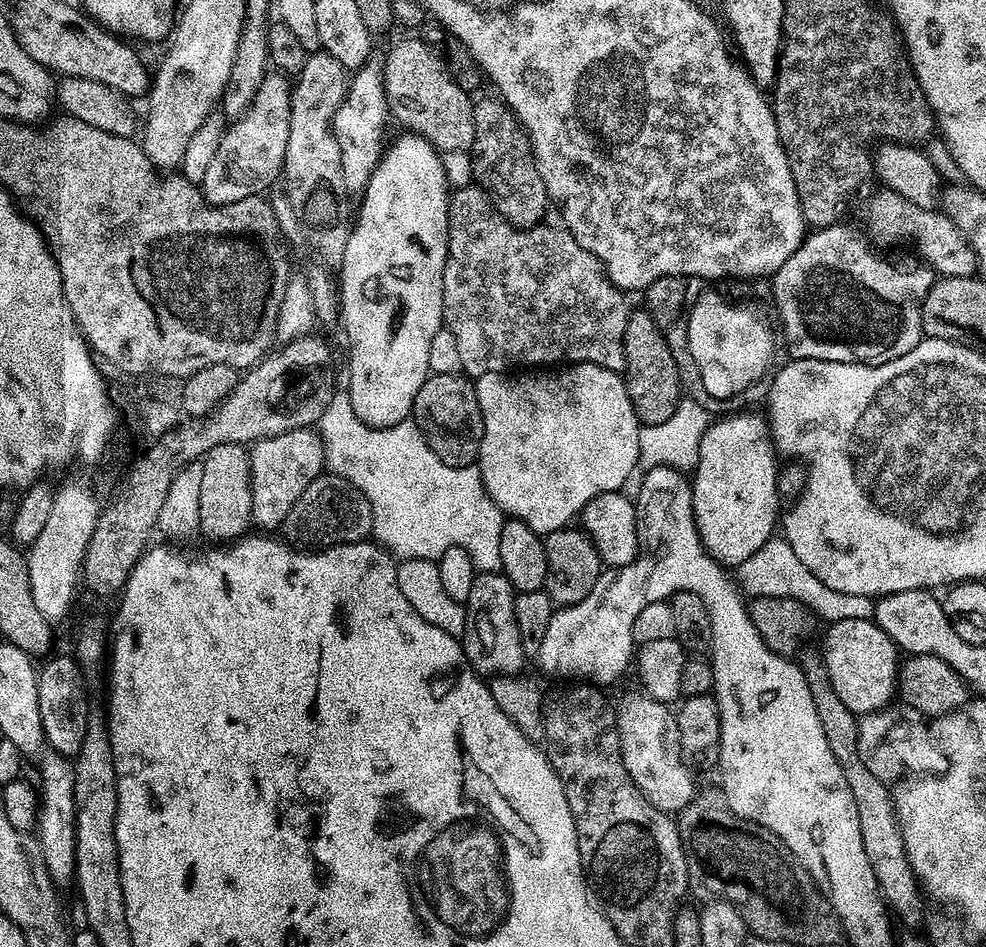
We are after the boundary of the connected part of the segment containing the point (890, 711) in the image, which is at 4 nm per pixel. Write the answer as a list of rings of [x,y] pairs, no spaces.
[[[907,706],[896,707],[881,708],[879,712],[871,712],[859,717],[858,720],[858,754],[862,754],[862,762],[866,762],[866,770],[870,770],[870,774],[874,774],[874,778],[885,782],[899,782],[919,773],[916,771],[923,766],[924,760],[928,760],[932,756],[931,750],[924,748],[934,740],[929,721],[918,710]]]

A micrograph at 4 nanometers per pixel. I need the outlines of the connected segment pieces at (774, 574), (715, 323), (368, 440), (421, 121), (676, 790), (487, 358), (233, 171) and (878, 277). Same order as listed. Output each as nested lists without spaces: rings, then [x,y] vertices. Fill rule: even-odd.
[[[773,536],[766,545],[762,546],[762,549],[740,564],[736,569],[736,580],[747,597],[790,598],[792,601],[800,602],[828,624],[843,619],[871,620],[875,617],[873,597],[842,594],[841,591],[830,590],[816,575],[807,570],[806,566],[802,565],[802,560],[782,536]]]
[[[704,292],[696,298],[688,309],[688,345],[690,358],[694,358],[694,366],[700,375],[699,387],[704,387],[705,394],[716,400],[732,400],[742,395],[751,384],[758,383],[764,375],[769,375],[768,367],[776,356],[776,340],[767,322],[754,309],[744,304],[731,304],[716,292]]]
[[[344,390],[333,392],[330,398],[330,406],[326,406],[322,418],[318,421],[318,431],[324,443],[324,462],[327,471],[331,473],[331,475],[342,477],[347,484],[352,484],[370,502],[370,510],[372,511],[372,536],[374,540],[380,543],[379,547],[381,549],[387,550],[393,557],[398,556],[397,558],[401,561],[408,559],[437,561],[448,547],[458,546],[469,552],[476,572],[500,571],[500,563],[502,562],[502,550],[500,549],[502,546],[502,526],[504,525],[506,517],[504,513],[500,511],[499,506],[495,504],[488,496],[488,493],[485,492],[479,467],[451,468],[450,466],[446,466],[446,462],[442,462],[442,458],[438,458],[438,454],[434,454],[434,450],[430,450],[424,433],[421,432],[419,426],[411,419],[398,422],[389,428],[371,428],[370,426],[366,426],[366,422],[362,422],[354,414],[354,406],[350,406],[350,398],[348,397],[347,391]]]
[[[420,38],[400,40],[389,50],[388,57],[383,57],[382,71],[388,111],[391,119],[404,127],[401,129],[429,140],[441,154],[468,152],[471,149],[476,137],[473,97],[464,92],[454,78],[450,78],[448,68],[436,49]]]
[[[647,694],[632,696],[618,704],[616,732],[620,736],[622,762],[630,778],[655,808],[669,814],[679,814],[692,801],[698,785],[692,781],[693,769],[680,753],[676,713],[667,704],[653,700]]]
[[[467,186],[455,189],[448,202],[448,257],[446,270],[442,278],[442,310],[444,311],[443,327],[454,334],[458,341],[458,354],[462,358],[460,367],[463,375],[475,378],[482,374],[495,372],[507,373],[509,370],[524,370],[527,364],[540,364],[536,366],[556,366],[561,362],[568,364],[597,364],[611,372],[623,373],[626,366],[626,350],[624,349],[624,335],[628,325],[630,305],[627,304],[625,293],[617,288],[616,284],[604,273],[604,263],[594,254],[590,254],[578,242],[567,228],[547,228],[547,223],[541,222],[534,228],[516,228],[488,200],[488,195],[478,186]]]
[[[279,70],[269,71],[258,86],[258,94],[254,94],[254,102],[227,127],[224,137],[218,142],[218,150],[210,167],[206,170],[206,178],[199,182],[199,189],[207,203],[215,206],[238,202],[242,198],[259,196],[267,193],[272,183],[281,179],[286,158],[286,146],[290,142],[290,102],[292,101],[292,84],[289,77]]]
[[[844,222],[832,224],[827,228],[817,228],[809,231],[804,238],[804,244],[782,262],[782,266],[770,277],[772,292],[776,295],[776,312],[780,315],[780,324],[784,327],[784,336],[788,339],[788,356],[793,360],[825,360],[826,362],[842,362],[843,364],[885,364],[894,358],[902,358],[914,346],[919,344],[924,331],[922,330],[922,306],[921,302],[932,286],[934,273],[931,268],[923,263],[915,262],[908,268],[899,268],[888,260],[883,260],[878,253],[872,252],[872,248],[852,228],[847,228]]]

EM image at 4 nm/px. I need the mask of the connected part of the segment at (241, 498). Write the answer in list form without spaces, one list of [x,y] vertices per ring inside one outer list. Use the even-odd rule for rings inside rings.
[[[219,444],[214,446],[204,457],[202,490],[199,491],[198,518],[199,535],[204,535],[208,542],[231,542],[239,540],[249,531],[252,524],[252,479],[250,478],[250,458],[248,448],[243,444]]]

